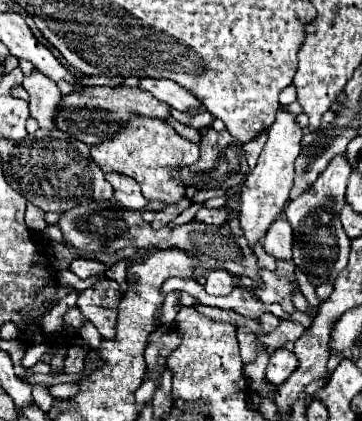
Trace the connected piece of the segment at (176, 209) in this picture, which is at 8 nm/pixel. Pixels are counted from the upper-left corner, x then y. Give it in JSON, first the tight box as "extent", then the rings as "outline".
{"extent":[150,199,192,229],"outline":[[[182,199],[180,203],[176,203],[176,205],[168,205],[166,209],[162,209],[162,211],[156,211],[156,215],[154,215],[154,221],[150,223],[154,229],[162,229],[162,227],[166,227],[170,221],[174,221],[188,205],[190,205],[192,201],[190,199]]]}

